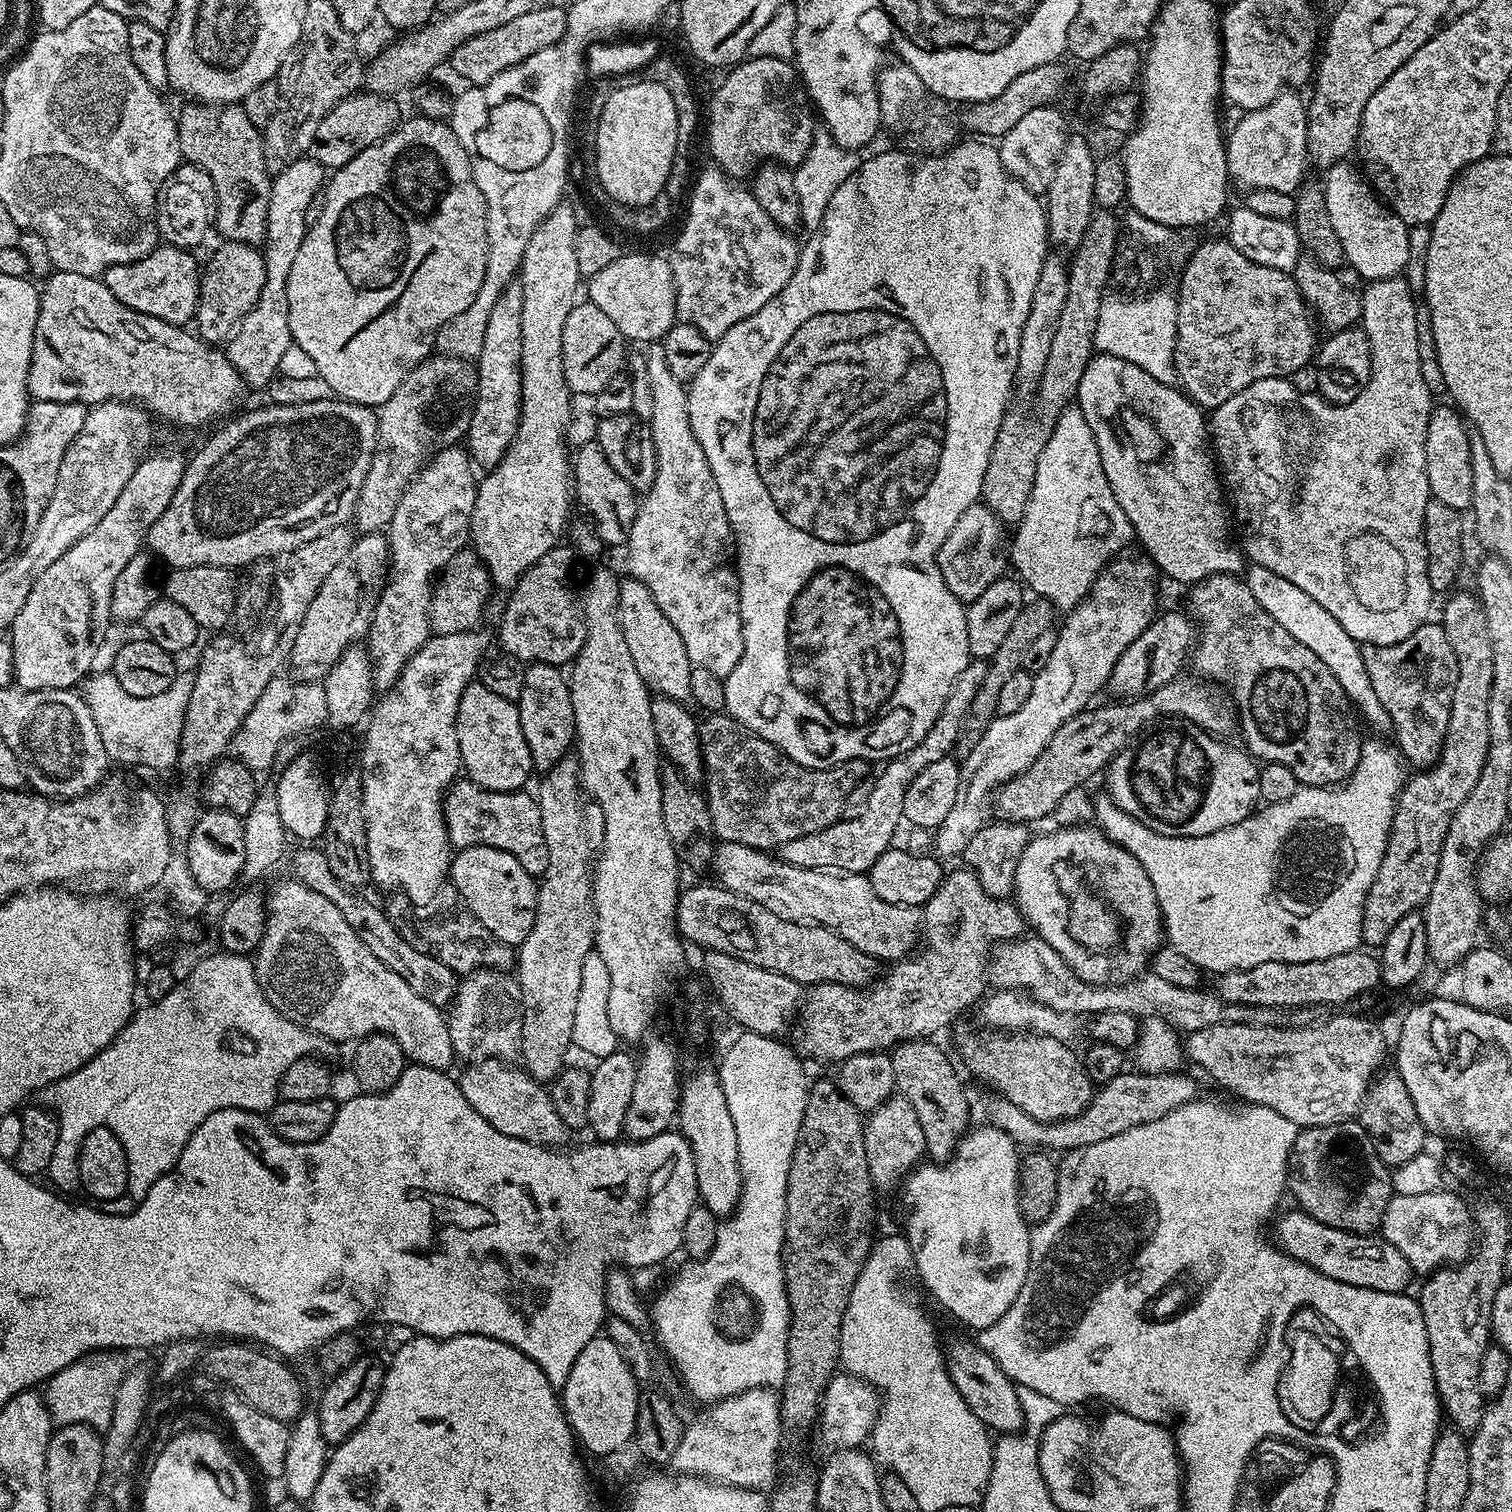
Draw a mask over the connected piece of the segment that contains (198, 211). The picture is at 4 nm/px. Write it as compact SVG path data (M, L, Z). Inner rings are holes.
M181 163L179 168L172 171L170 178L166 178L156 198L154 219L156 231L162 237L163 243L173 248L196 250L200 244L200 236L196 232L203 228L211 229L215 215L216 195L214 182L210 182L210 174L193 164Z

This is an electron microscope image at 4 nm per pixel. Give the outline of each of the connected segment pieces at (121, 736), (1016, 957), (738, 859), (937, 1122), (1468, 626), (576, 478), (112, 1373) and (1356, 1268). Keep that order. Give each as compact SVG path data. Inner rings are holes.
M108 670L93 671L82 684L84 701L90 714L94 714L94 726L98 726L98 734L102 734L102 746L106 746L109 761L141 764L144 768L168 768L179 761L180 735L191 693L191 679L184 674L177 675L170 690L162 690L162 694L154 694L154 698L134 698L134 694L126 694L118 678Z
M1035 934L1027 938L1005 940L995 945L988 966L988 980L996 983L997 989L1019 990L1042 1006L1050 1006L1050 1010L1062 1012L1069 1018L1091 1018L1106 1010L1122 1010L1137 1018L1164 1020L1184 1034L1219 1024L1253 1024L1259 1028L1306 1028L1313 1023L1312 1008L1285 1010L1231 1004L1211 991L1208 993L1200 988L1170 986L1170 982L1158 978L1151 970L1123 984L1082 982L1082 978L1078 978L1078 974L1074 974L1074 970L1066 966L1064 959Z
M720 840L715 845L710 868L716 871L714 880L720 887L766 906L766 910L778 914L778 918L829 928L846 938L850 946L878 962L903 960L917 947L918 933L922 928L921 913L901 904L882 902L882 898L874 894L874 886L870 886L867 875L794 866L771 851L729 840Z
M931 1039L906 1040L891 1049L890 1055L896 1079L895 1091L905 1096L918 1113L918 1122L922 1122L922 1134L926 1134L924 1151L932 1162L943 1162L952 1157L960 1137L969 1131L968 1096L964 1093L964 1084L956 1073L948 1056L932 1044Z
M1453 591L1447 597L1442 617L1446 638L1450 638L1454 658L1458 658L1458 682L1452 695L1450 726L1446 726L1439 760L1431 768L1417 771L1416 777L1413 780L1411 777L1401 788L1396 800L1396 813L1388 831L1382 866L1378 866L1378 874L1366 894L1362 910L1362 941L1372 950L1383 948L1396 923L1428 901L1434 874L1438 874L1442 842L1446 842L1446 830L1450 830L1450 818L1478 783L1482 762L1486 762L1486 746L1490 746L1494 646L1490 646L1490 626L1479 595L1460 591Z
M594 442L584 444L575 449L574 457L570 462L570 480L574 485L574 500L588 511L591 527L600 537L601 545L627 545L630 526L634 526L634 518L638 507L638 493L606 462L606 454Z
M97 1350L51 1376L42 1395L53 1421L60 1426L91 1424L97 1430L107 1429L112 1422L116 1388L126 1371L124 1356L120 1350Z
M1303 1210L1295 1211L1286 1213L1284 1217L1281 1215L1275 1221L1275 1224L1277 1224L1274 1243L1281 1252L1284 1252L1290 1258L1318 1270L1318 1274L1326 1274L1326 1278L1334 1278L1334 1282L1346 1282L1346 1286L1362 1286L1366 1290L1404 1292L1407 1289L1407 1284L1414 1279L1410 1262L1406 1262L1402 1250L1395 1248L1388 1240L1376 1234L1338 1230L1334 1226L1326 1226L1322 1222L1318 1222L1318 1218L1306 1214Z

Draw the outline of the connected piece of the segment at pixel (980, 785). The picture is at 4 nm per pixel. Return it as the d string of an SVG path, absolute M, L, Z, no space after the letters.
M1143 555L1136 556L1133 560L1124 560L1117 558L1112 563L1107 564L1096 581L1092 584L1092 589L1084 597L1081 604L1067 613L1064 625L1059 625L1058 631L1060 637L1058 643L1054 646L1050 662L1042 671L1035 673L1030 686L1030 698L1026 698L1026 703L1014 710L1014 714L997 716L990 722L986 729L986 734L982 735L978 744L974 747L968 757L962 760L960 764L960 781L958 782L958 798L954 798L954 806L950 806L950 814L942 818L939 828L935 829L936 836L935 855L940 858L944 856L963 857L966 846L970 846L970 838L978 834L985 824L989 823L991 812L993 811L993 796L996 789L1002 787L1010 778L1022 774L1046 750L1050 738L1070 718L1074 718L1079 712L1093 703L1092 700L1107 685L1110 674L1126 646L1146 630L1157 615L1156 609L1156 576L1158 569L1155 564Z

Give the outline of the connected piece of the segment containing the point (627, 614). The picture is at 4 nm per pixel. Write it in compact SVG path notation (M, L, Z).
M631 578L620 580L618 618L622 626L622 638L626 638L626 646L630 649L630 658L634 658L638 678L642 678L649 693L674 698L679 704L688 704L692 698L690 674L694 665L686 654L686 646L678 630L674 630L670 618L666 618L658 602L654 602L654 594L650 594L642 582Z

